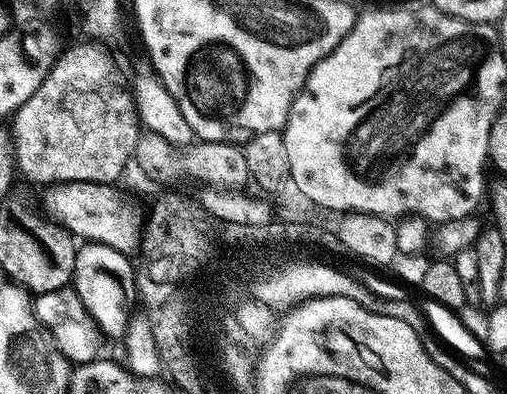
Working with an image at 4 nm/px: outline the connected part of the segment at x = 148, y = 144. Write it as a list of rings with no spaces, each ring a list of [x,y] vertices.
[[[145,131],[140,134],[132,155],[134,166],[149,179],[163,187],[175,187],[177,183],[195,181],[216,190],[240,190],[250,180],[244,150],[232,142],[215,143],[195,141],[183,147],[177,146],[155,134]]]

